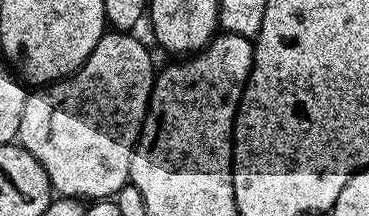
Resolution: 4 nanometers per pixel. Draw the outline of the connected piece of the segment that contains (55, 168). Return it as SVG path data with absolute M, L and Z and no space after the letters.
M107 32L103 34L102 39L96 44L96 48L92 48L88 60L84 60L82 67L74 71L70 77L60 78L57 82L51 82L27 93L17 141L29 154L36 156L36 160L40 160L44 172L48 172L48 180L55 195L79 200L110 200L120 192L120 188L124 188L130 182L130 165L134 155L134 145L138 143L138 136L142 133L142 121L146 119L146 109L150 106L150 93L156 77L156 65L154 66L153 60L150 59L149 48L140 39L133 38L134 36L130 32Z

